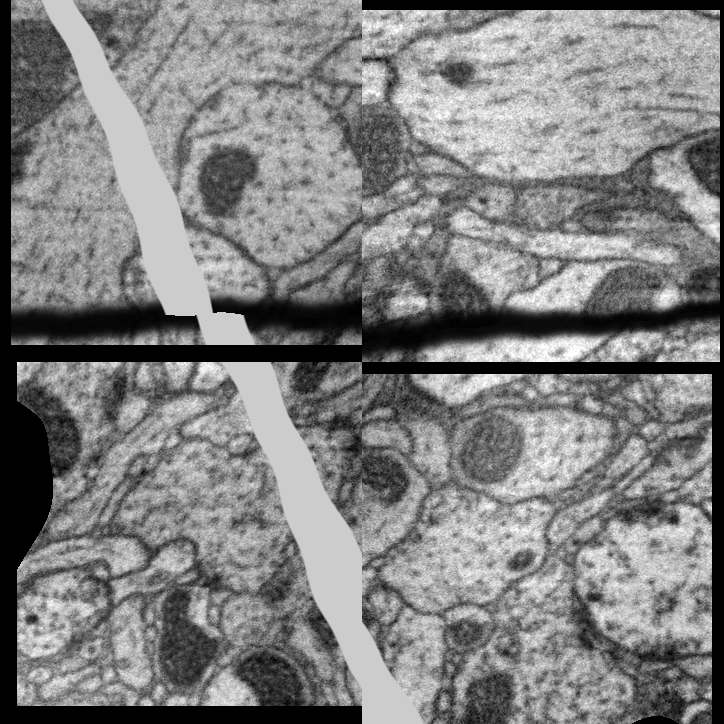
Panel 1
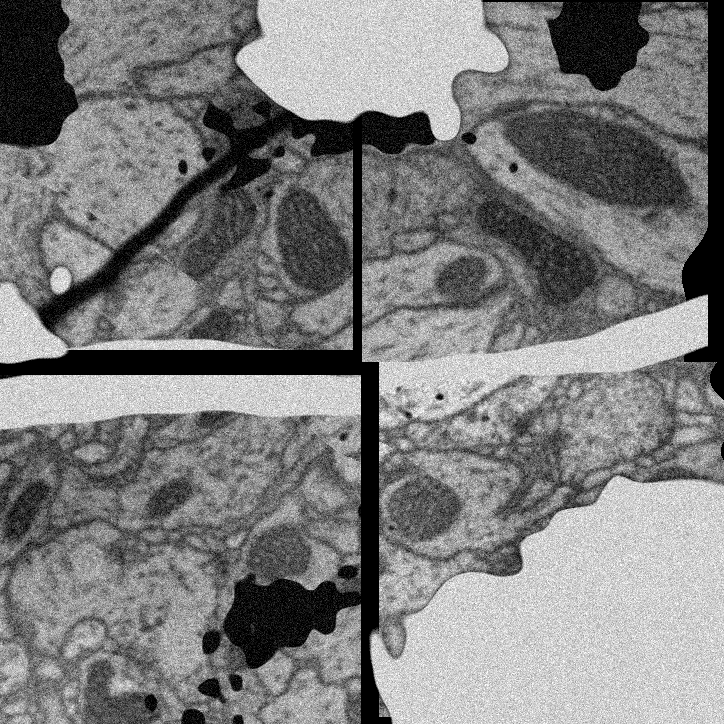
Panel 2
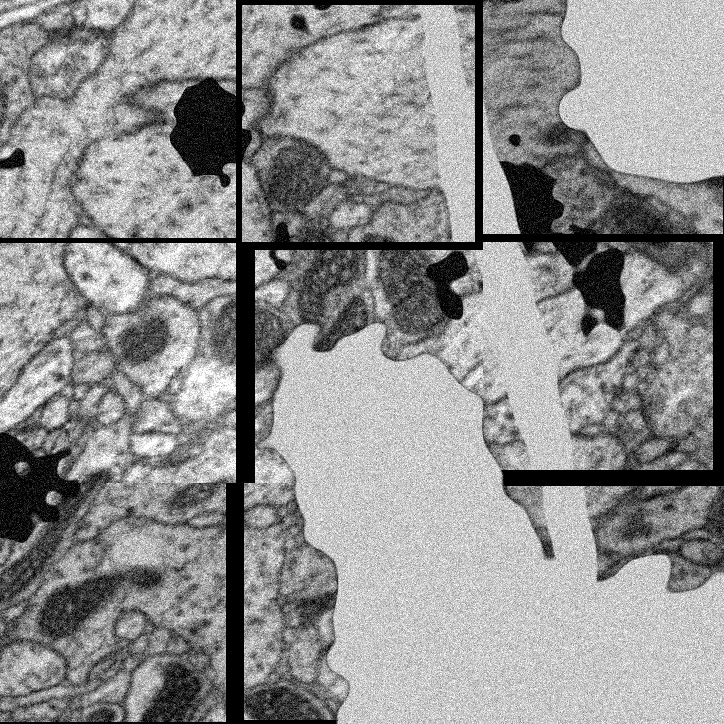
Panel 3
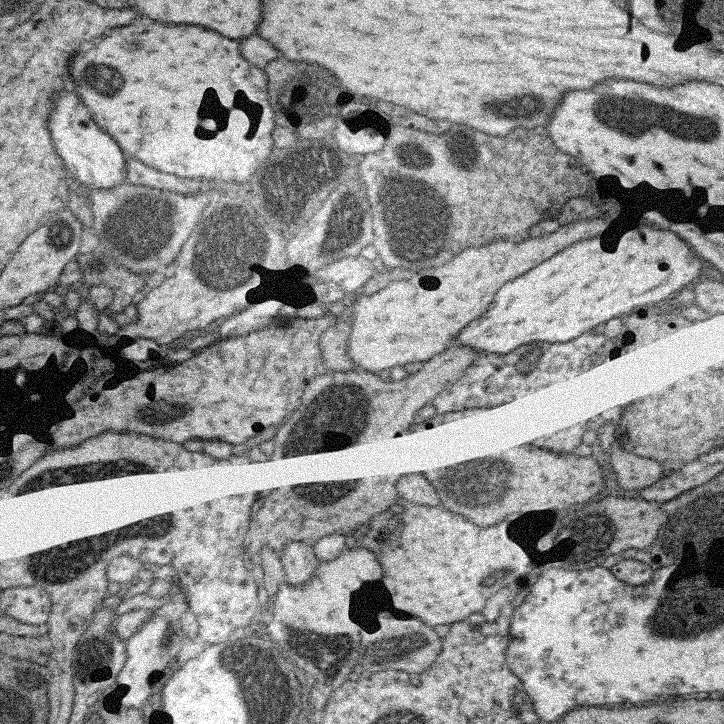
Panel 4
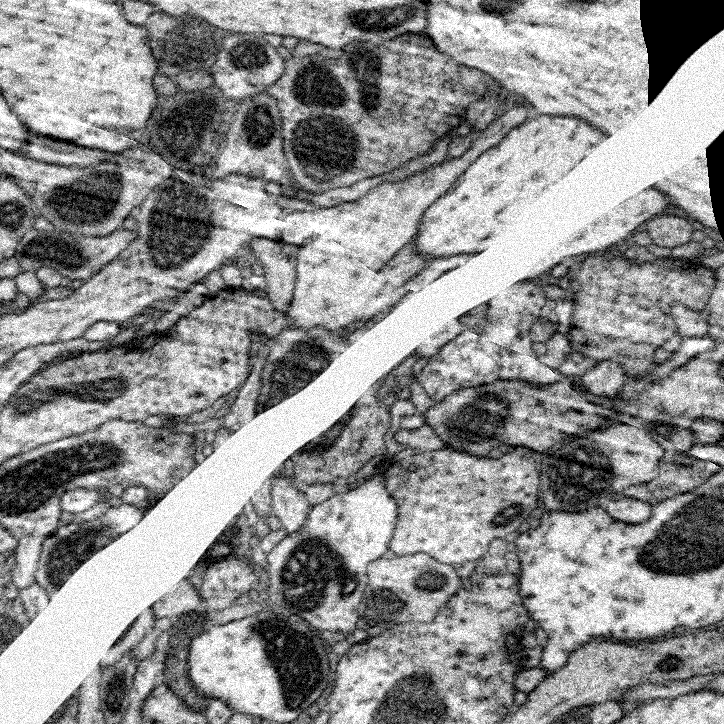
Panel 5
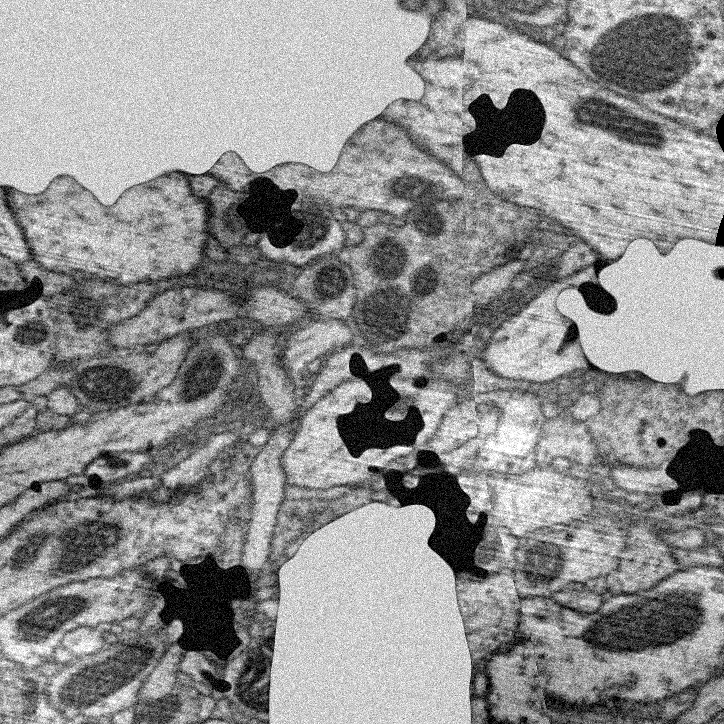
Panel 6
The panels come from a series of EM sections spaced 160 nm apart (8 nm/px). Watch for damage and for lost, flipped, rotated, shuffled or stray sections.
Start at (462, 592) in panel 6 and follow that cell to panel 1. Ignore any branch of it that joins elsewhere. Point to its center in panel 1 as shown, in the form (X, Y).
(467, 550)

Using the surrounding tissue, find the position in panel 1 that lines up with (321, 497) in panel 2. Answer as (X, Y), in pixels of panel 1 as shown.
(414, 403)

